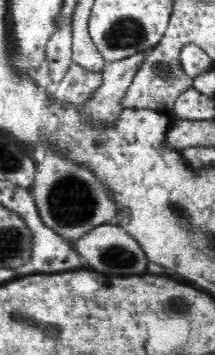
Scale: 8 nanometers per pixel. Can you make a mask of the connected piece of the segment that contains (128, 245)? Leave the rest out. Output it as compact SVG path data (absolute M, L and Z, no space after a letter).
M120 224L89 230L78 240L78 252L94 270L112 276L140 274L150 262L138 242Z

